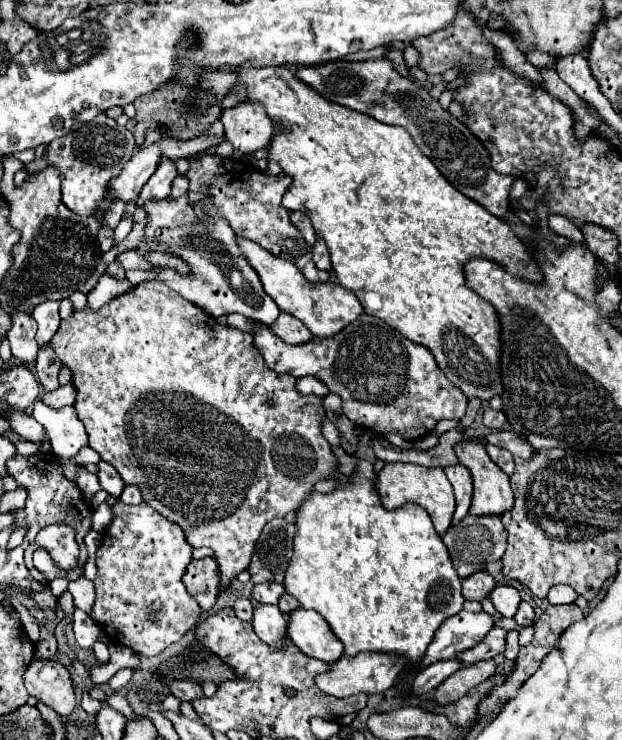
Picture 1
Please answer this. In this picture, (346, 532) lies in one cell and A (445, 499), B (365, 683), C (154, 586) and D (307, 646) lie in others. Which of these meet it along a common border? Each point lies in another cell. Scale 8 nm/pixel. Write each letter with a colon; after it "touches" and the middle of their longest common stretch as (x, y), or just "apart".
A: touches (404, 506)
B: touches (385, 654)
C: apart
D: touches (327, 624)

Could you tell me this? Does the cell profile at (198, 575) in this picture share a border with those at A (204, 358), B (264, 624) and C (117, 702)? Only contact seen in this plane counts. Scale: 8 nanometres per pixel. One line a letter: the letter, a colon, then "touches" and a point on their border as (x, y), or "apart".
A: touches (219, 573)
B: apart
C: apart

